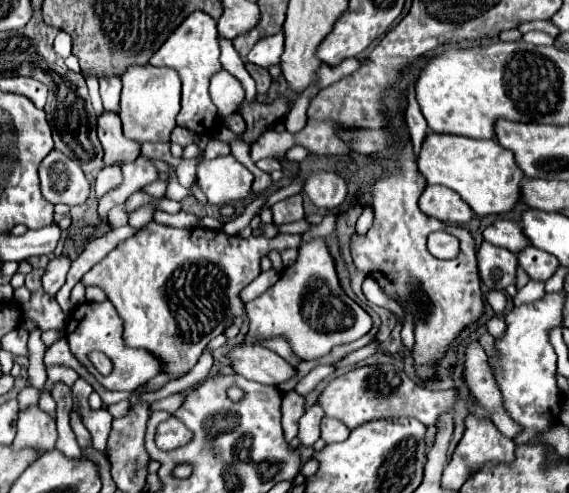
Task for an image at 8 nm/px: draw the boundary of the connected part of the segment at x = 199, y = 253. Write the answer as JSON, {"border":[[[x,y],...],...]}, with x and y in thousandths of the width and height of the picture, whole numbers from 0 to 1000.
{"border":[[[264,448],[232,481],[207,493],[204,505],[197,505],[144,562],[144,574],[183,586],[218,647],[218,692],[228,704],[253,704],[267,712],[292,736],[292,757],[316,765],[344,740],[366,692],[394,675],[394,667],[408,659],[411,643],[429,639],[429,619],[418,606],[418,594],[457,558],[457,525],[482,505],[524,505],[527,493],[531,477],[489,477],[482,485],[443,477],[436,485],[422,485],[418,477],[397,477],[390,469],[309,465]]]}

